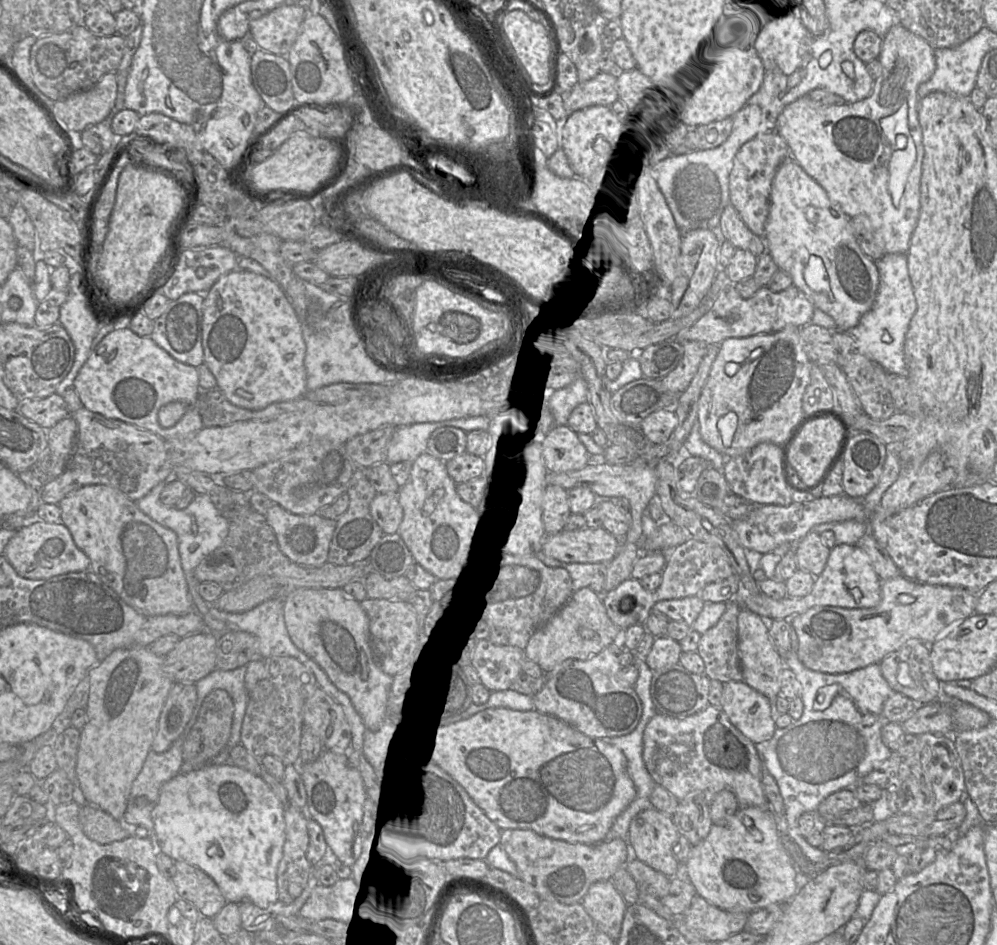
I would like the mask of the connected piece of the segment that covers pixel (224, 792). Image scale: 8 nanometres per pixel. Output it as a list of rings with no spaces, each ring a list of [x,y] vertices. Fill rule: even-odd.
[[[232,764],[207,766],[206,768],[182,775],[178,774],[165,783],[160,790],[159,798],[151,816],[154,822],[154,832],[162,853],[174,861],[182,861],[195,866],[207,874],[218,886],[228,903],[252,903],[260,908],[267,908],[278,902],[277,872],[283,857],[283,847],[286,839],[286,824],[284,818],[285,806],[260,777]]]

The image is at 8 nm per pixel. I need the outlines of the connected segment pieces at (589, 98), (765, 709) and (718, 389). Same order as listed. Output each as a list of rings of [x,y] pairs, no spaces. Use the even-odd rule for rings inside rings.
[[[599,72],[588,81],[578,81],[569,91],[562,91],[566,115],[589,106],[611,106],[618,99],[616,80],[617,74]]]
[[[744,681],[724,684],[722,710],[732,725],[754,744],[769,741],[777,728],[768,698]]]
[[[787,326],[775,333],[727,338],[720,343],[699,396],[697,423],[703,441],[726,458],[742,455],[763,442],[781,446],[804,415],[802,398],[810,382],[810,360],[801,346],[800,328]],[[729,362],[738,365],[733,376],[728,376],[724,370],[725,364]]]

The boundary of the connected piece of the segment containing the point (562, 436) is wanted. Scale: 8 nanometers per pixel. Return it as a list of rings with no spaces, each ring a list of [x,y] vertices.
[[[555,428],[541,445],[541,461],[547,474],[559,474],[583,469],[591,462],[577,433],[570,428]]]

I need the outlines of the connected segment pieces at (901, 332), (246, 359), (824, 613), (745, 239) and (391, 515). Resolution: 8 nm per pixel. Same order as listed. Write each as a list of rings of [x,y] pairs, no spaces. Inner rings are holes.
[[[907,253],[885,254],[875,261],[879,284],[872,307],[848,332],[853,337],[858,352],[879,363],[888,373],[906,376],[907,364],[904,342],[917,304],[908,272]]]
[[[234,269],[222,275],[204,294],[202,304],[204,363],[217,381],[217,388],[232,404],[261,410],[275,402],[295,400],[307,392],[302,324],[280,285],[248,270]]]
[[[902,574],[884,580],[882,599],[873,608],[814,607],[789,621],[798,638],[797,655],[810,670],[842,674],[880,663],[886,656],[900,649],[907,641],[920,639],[932,644],[948,631],[955,621],[975,613],[979,594],[961,587],[928,585],[907,579]],[[900,594],[915,598],[910,605],[898,602]]]
[[[731,204],[724,208],[718,229],[736,249],[749,250],[757,257],[767,252],[764,238],[750,231]]]
[[[377,493],[369,510],[384,534],[397,532],[403,518],[403,509],[396,494]]]

